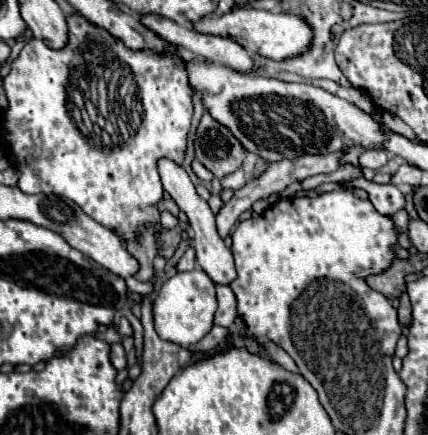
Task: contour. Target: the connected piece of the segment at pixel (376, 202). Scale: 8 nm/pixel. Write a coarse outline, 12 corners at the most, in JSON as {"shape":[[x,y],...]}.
{"shape":[[367,178],[345,182],[363,188],[379,212],[391,216],[405,208],[405,194],[393,184]]}

